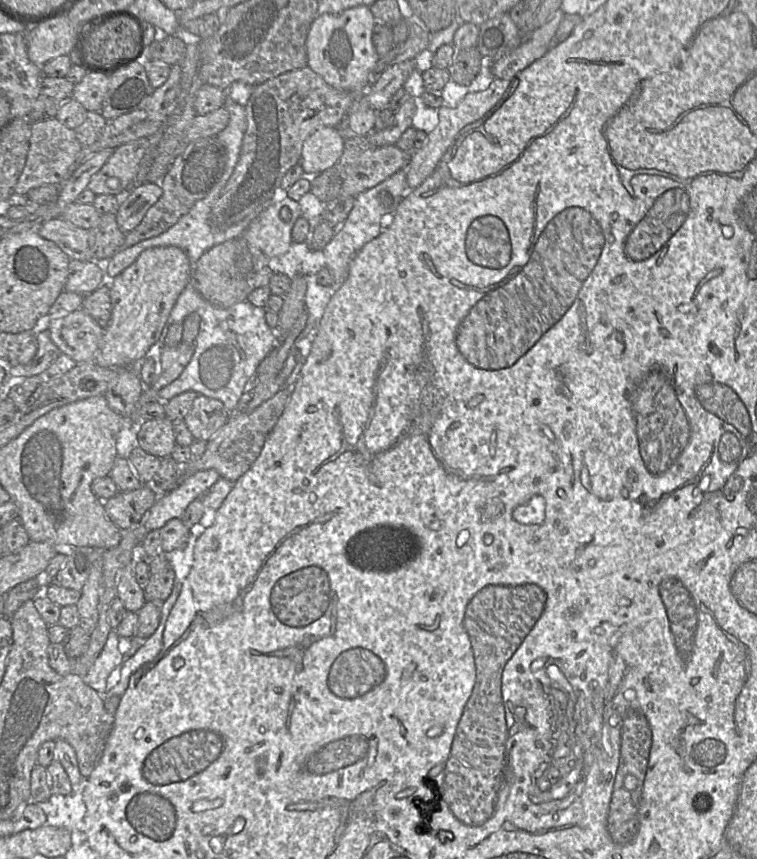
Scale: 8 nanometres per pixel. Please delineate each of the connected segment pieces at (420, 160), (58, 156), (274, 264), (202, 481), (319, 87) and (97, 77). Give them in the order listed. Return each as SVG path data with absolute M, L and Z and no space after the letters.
M495 79L490 86L480 92L469 92L455 107L442 106L439 108L439 123L428 134L428 141L424 147L412 153L405 169L409 190L419 187L436 169L441 158L454 143L459 133L472 123L486 116L504 97L511 87L512 80Z
M56 118L31 123L30 128L30 146L26 163L14 187L14 194L24 196L33 188L64 183L77 165L77 155L82 149L74 129L63 125Z
M310 237L303 243L292 241L288 251L269 259L269 268L274 273L286 275L290 279L298 276L313 276L326 268L326 259L322 251L310 248Z
M214 469L199 471L172 491L159 496L144 519L148 532L161 529L169 520L180 519L190 503L206 493L221 477Z
M309 66L283 73L255 86L245 105L247 128L242 140L239 158L231 176L219 190L219 198L212 206L207 223L213 231L224 231L243 220L271 200L276 192L283 191L281 182L287 171L300 163L305 140L316 130L323 127L338 127L346 118L355 101L347 91L330 86Z
M87 72L81 82L74 85L72 98L81 103L87 111L100 112L108 84L108 75Z

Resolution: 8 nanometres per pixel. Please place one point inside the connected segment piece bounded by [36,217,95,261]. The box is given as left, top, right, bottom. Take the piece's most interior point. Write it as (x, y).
(72, 240)

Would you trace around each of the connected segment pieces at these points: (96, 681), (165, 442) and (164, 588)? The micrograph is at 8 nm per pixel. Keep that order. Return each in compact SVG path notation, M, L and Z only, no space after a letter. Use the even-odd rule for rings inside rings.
M111 627L103 649L83 677L85 684L98 694L104 694L107 691L108 677L124 661L123 653L125 651L120 637Z
M168 417L146 420L137 433L138 445L159 458L171 456L176 439L172 421Z
M157 551L155 556L150 558L149 567L150 577L143 588L145 601L165 601L170 596L175 581L174 570L166 559L165 552Z

